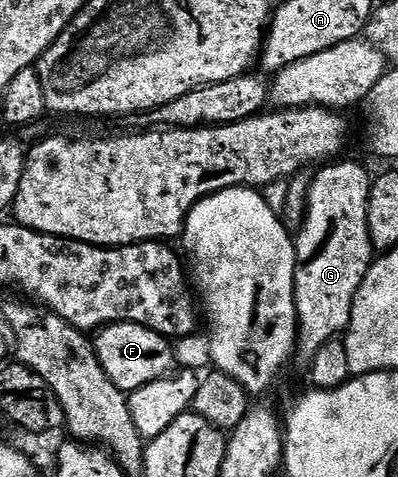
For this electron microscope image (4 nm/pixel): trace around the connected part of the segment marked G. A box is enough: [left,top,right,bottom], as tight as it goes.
[294,161,376,361]

